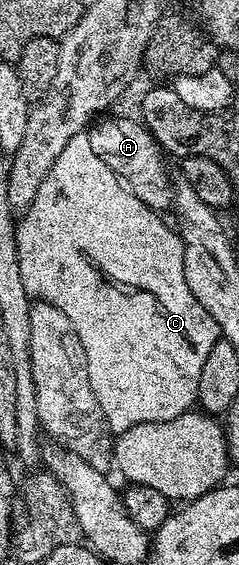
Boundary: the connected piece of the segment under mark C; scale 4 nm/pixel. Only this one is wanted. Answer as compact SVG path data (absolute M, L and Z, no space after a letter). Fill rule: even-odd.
M79 133L70 140L67 148L59 152L55 164L51 164L51 172L47 172L47 180L39 188L35 200L29 209L20 215L16 223L17 252L19 272L22 273L26 292L34 299L49 302L61 309L71 324L77 330L86 350L87 372L90 373L91 392L95 392L95 400L99 400L99 408L103 408L103 416L107 420L114 435L123 433L127 428L135 428L135 424L148 422L166 422L175 420L181 414L188 414L194 409L199 388L199 372L203 372L203 364L207 364L207 352L215 348L219 341L219 331L211 313L203 308L199 300L192 295L184 276L185 242L172 225L164 222L162 215L152 210L139 196L130 192L129 187L117 177L116 172L97 155L95 148L91 148L91 140Z

